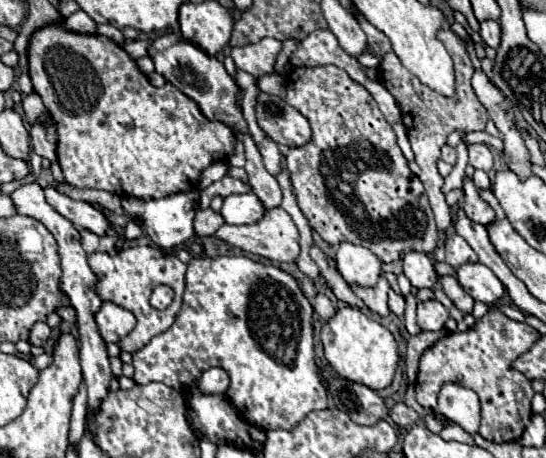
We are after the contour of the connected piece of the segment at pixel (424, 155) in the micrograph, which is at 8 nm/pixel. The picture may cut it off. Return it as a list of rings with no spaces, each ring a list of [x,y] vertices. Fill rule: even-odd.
[[[441,29],[439,39],[447,47],[447,53],[451,55],[451,59],[455,63],[455,95],[445,97],[445,95],[439,95],[437,91],[431,91],[431,87],[421,85],[421,81],[409,69],[405,69],[395,55],[379,55],[381,65],[377,69],[379,71],[377,81],[395,97],[395,101],[401,109],[403,125],[407,129],[409,143],[411,143],[411,149],[415,153],[415,161],[421,167],[419,179],[421,179],[421,183],[425,187],[425,193],[429,197],[431,209],[435,213],[437,227],[443,231],[451,225],[451,207],[445,203],[445,195],[441,193],[443,175],[437,169],[437,161],[441,159],[441,145],[445,143],[447,135],[453,129],[483,131],[489,115],[487,115],[487,107],[483,107],[483,103],[479,103],[479,97],[475,95],[475,89],[471,87],[473,65],[471,65],[471,57],[469,57],[467,49],[459,41],[459,37],[455,33],[451,33],[449,29]]]

